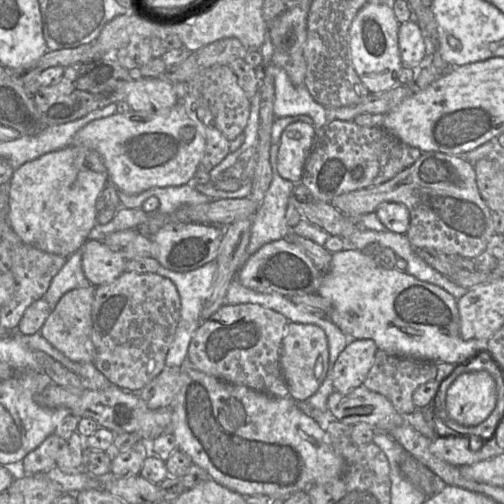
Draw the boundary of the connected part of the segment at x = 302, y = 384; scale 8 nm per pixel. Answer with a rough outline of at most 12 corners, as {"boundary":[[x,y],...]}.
{"boundary":[[289,322],[280,367],[296,402],[307,401],[328,369],[325,332]]}

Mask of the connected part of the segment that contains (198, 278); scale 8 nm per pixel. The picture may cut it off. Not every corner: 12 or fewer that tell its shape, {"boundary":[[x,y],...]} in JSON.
{"boundary":[[211,261],[189,272],[162,266],[181,302],[166,368],[187,364],[189,344],[215,281]]}

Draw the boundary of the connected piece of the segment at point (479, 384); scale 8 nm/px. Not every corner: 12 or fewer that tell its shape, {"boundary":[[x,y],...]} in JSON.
{"boundary":[[487,371],[462,372],[446,393],[448,417],[476,426],[495,408]]}

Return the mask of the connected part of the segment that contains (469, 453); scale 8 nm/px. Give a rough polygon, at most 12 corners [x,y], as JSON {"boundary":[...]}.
{"boundary":[[462,438],[431,440],[437,458],[458,467],[494,457],[489,442],[472,451]]}

